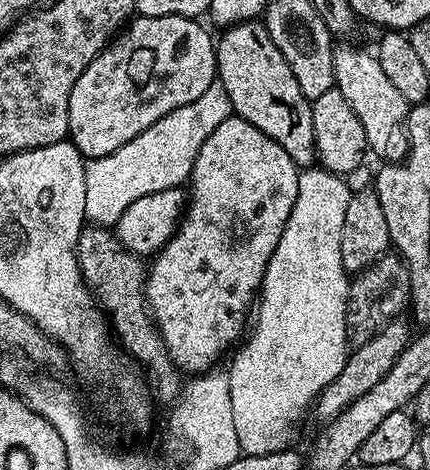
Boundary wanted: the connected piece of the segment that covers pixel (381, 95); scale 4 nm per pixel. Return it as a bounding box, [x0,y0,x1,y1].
[332,42,409,162]

